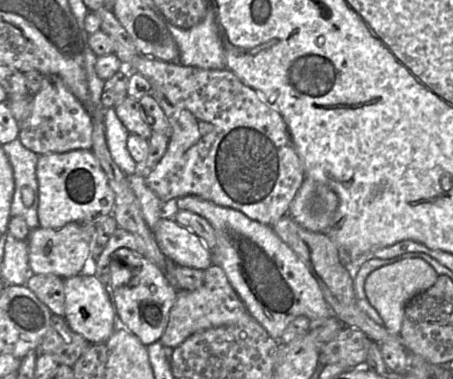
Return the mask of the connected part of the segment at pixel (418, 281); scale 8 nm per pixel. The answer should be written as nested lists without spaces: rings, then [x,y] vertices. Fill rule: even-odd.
[[[408,258],[373,270],[366,278],[364,288],[370,304],[382,317],[386,329],[399,334],[408,302],[417,294],[432,287],[437,277],[437,272],[428,262],[421,258]]]

